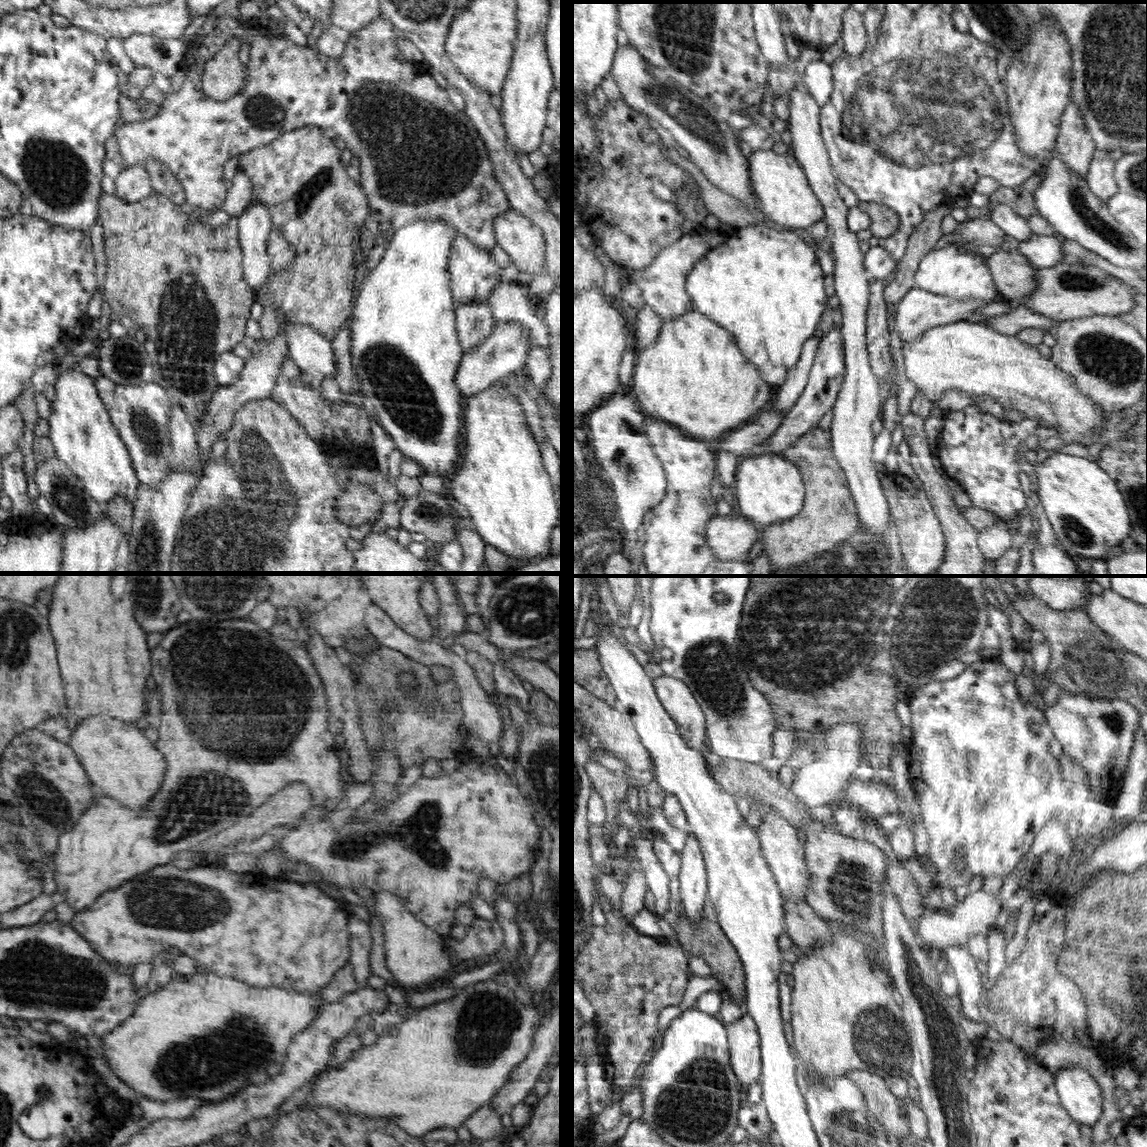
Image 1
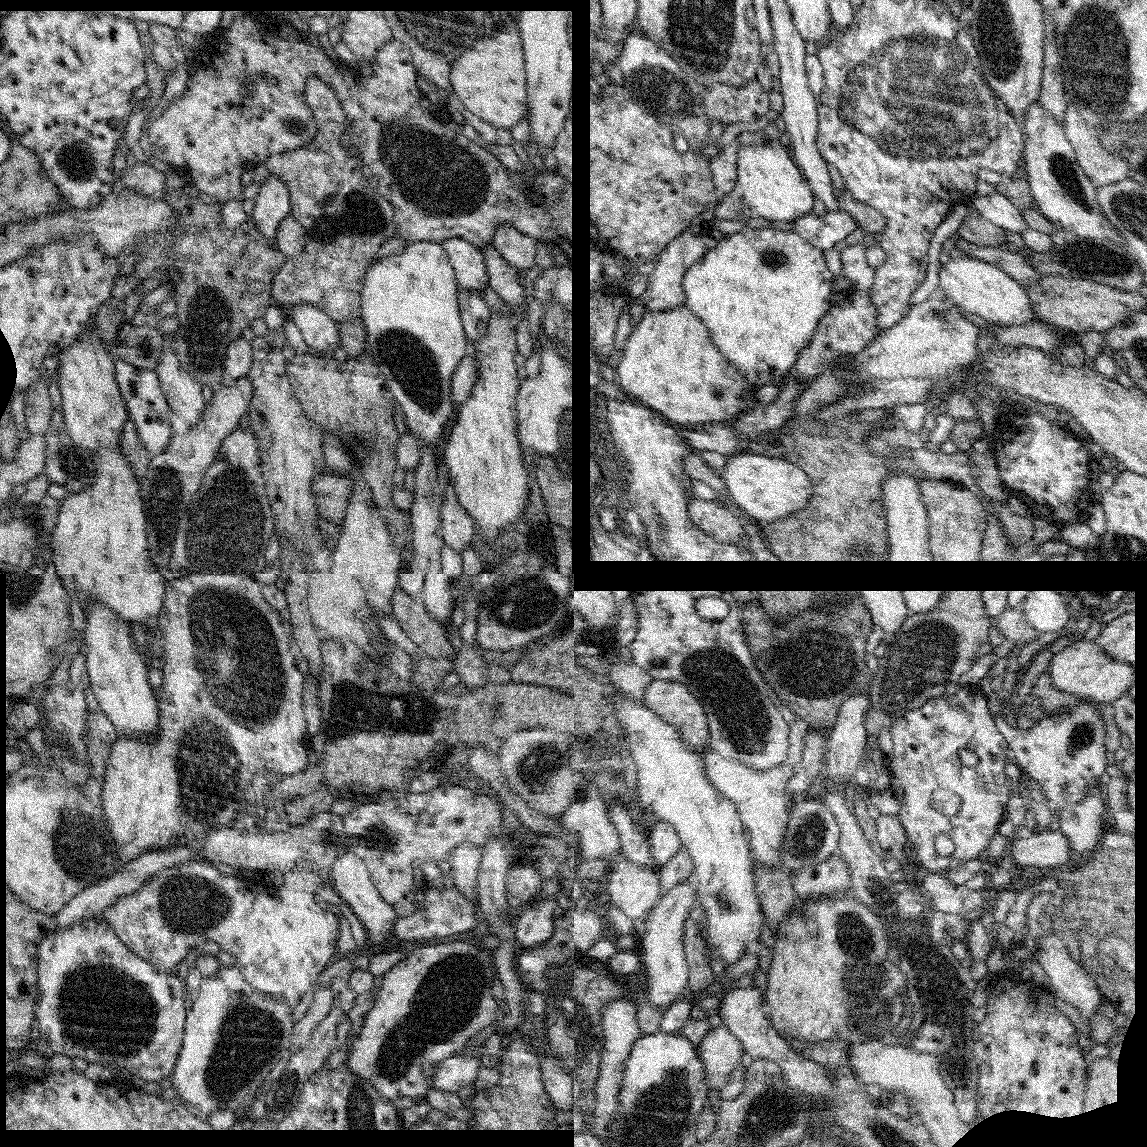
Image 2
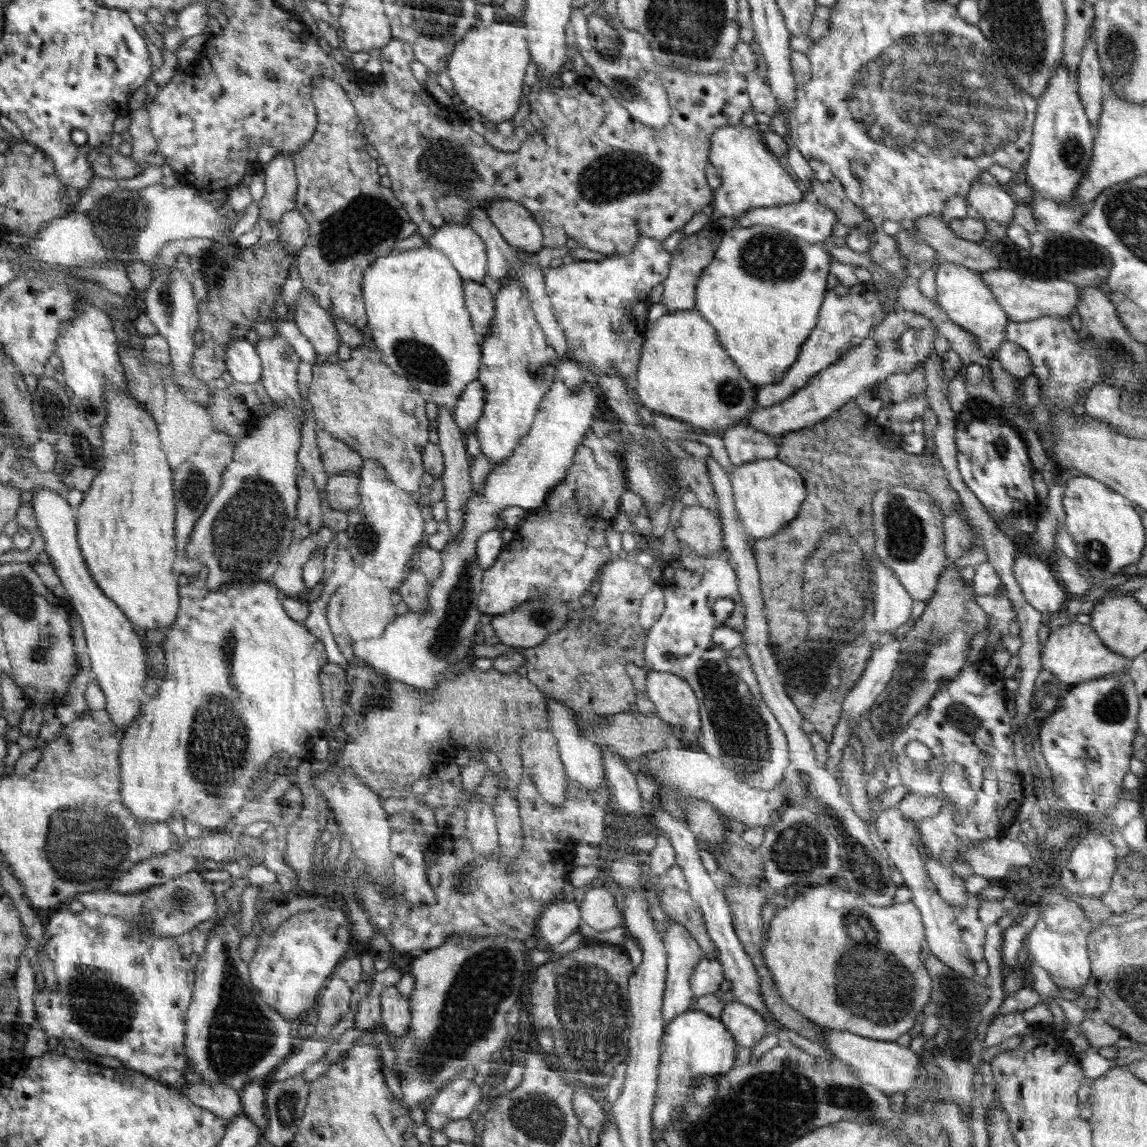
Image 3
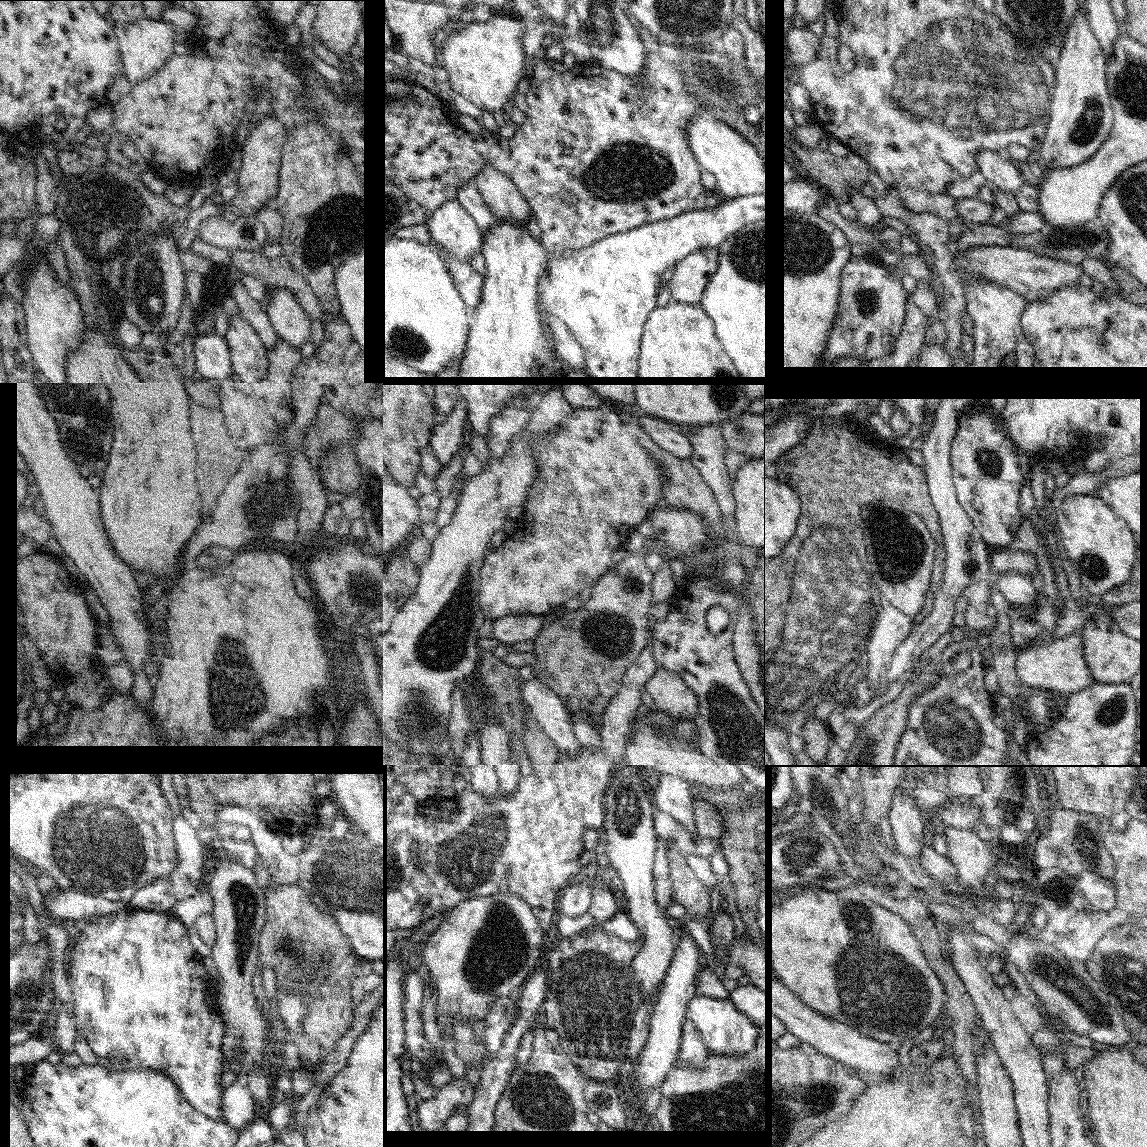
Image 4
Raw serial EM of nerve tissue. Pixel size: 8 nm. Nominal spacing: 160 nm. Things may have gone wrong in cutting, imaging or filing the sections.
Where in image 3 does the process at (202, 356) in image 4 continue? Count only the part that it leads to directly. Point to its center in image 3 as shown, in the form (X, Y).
(244, 364)

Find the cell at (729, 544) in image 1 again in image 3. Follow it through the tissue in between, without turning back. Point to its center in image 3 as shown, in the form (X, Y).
(700, 531)

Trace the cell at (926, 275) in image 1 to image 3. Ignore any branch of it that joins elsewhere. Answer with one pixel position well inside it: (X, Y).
(962, 294)

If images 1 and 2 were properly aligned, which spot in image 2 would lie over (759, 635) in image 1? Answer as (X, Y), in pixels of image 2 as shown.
(758, 641)

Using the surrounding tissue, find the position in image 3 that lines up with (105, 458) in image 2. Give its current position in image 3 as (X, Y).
(124, 458)

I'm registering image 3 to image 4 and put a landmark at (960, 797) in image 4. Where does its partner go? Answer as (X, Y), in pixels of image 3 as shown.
(953, 795)

